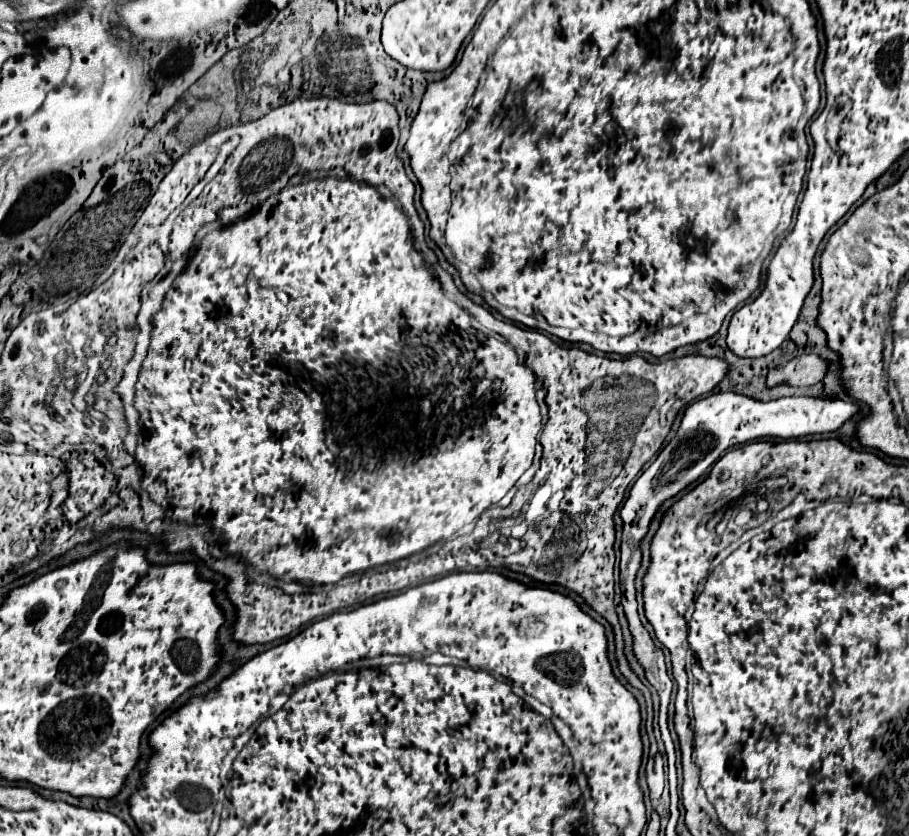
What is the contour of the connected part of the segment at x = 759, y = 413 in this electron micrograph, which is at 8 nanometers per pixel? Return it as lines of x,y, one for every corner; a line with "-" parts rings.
714,393
702,399
696,399
690,403
682,415
678,433
666,443
666,447
660,451
660,455
654,459
654,463
636,479
636,483
630,489
630,495
626,503
620,509
622,517
622,539
620,539
620,589
622,589
622,607
624,615
628,619
628,629
632,633
632,651
638,663
644,667
648,683
658,691
660,695
660,733
668,755
668,773
676,771
674,761
674,743
668,731
668,701
672,691
672,681
666,673
664,665
664,653
658,645
654,645
650,633
644,629
644,625
638,619
638,603
636,603
636,573
640,569
642,561
642,549
640,543
646,537
650,523
654,515
658,513
660,505
672,497
676,497
682,489
686,489
690,483
700,479
706,469
716,463
724,451
728,451
734,445
742,445
746,441
754,441
758,437
782,437
782,439
798,439
814,433
830,433
836,431
842,423
848,419
854,419
858,415
858,407
850,401
842,399
820,399
820,397
782,397
770,403
762,403
756,399
750,399
746,395
738,393

